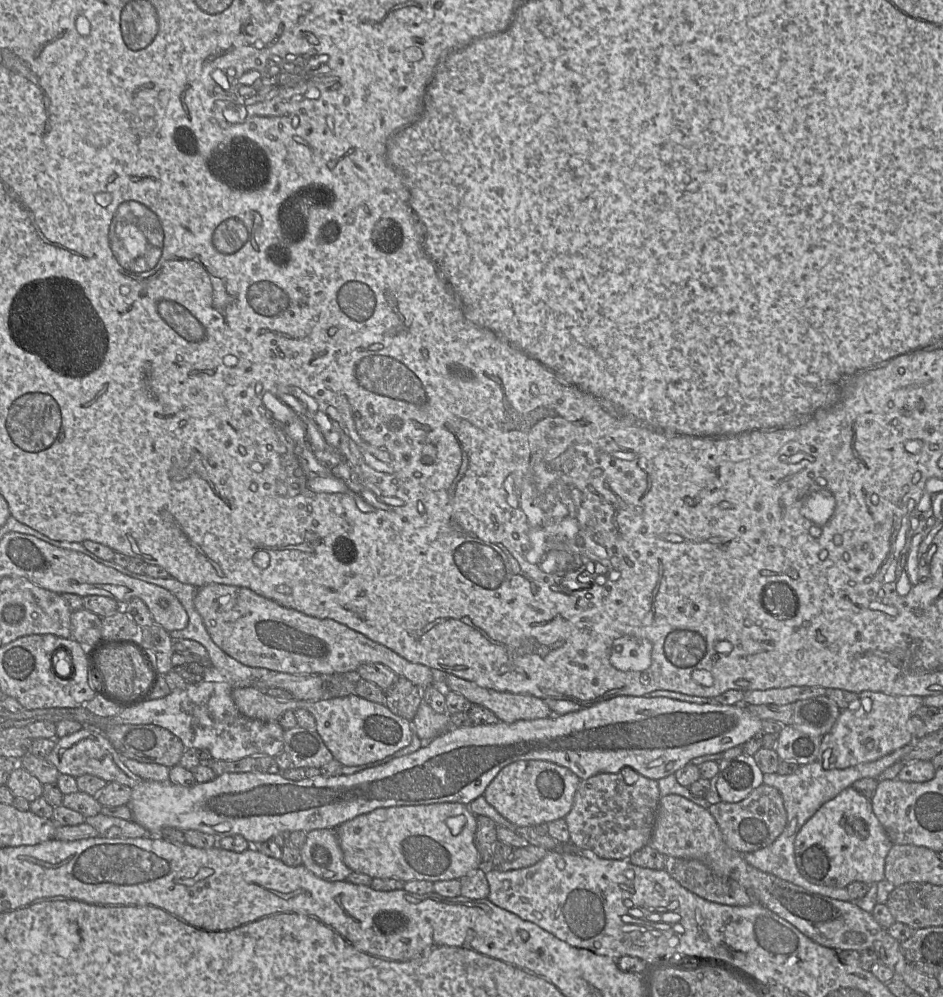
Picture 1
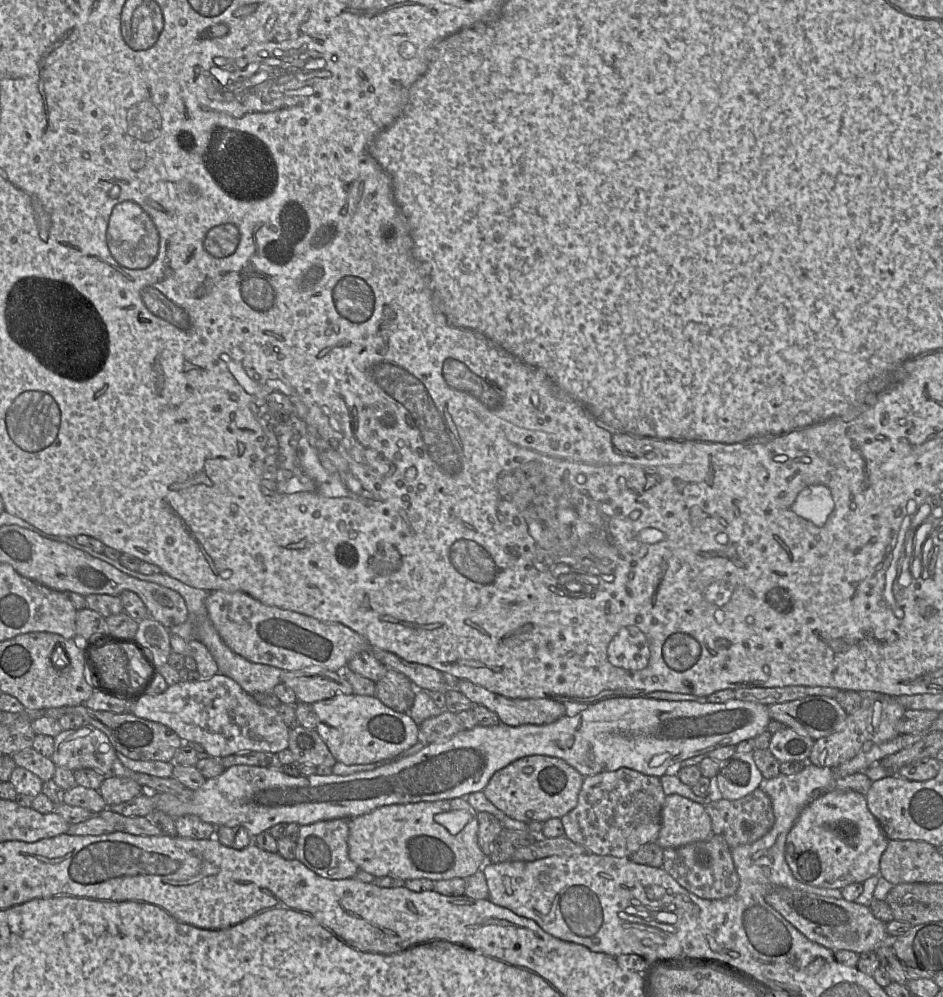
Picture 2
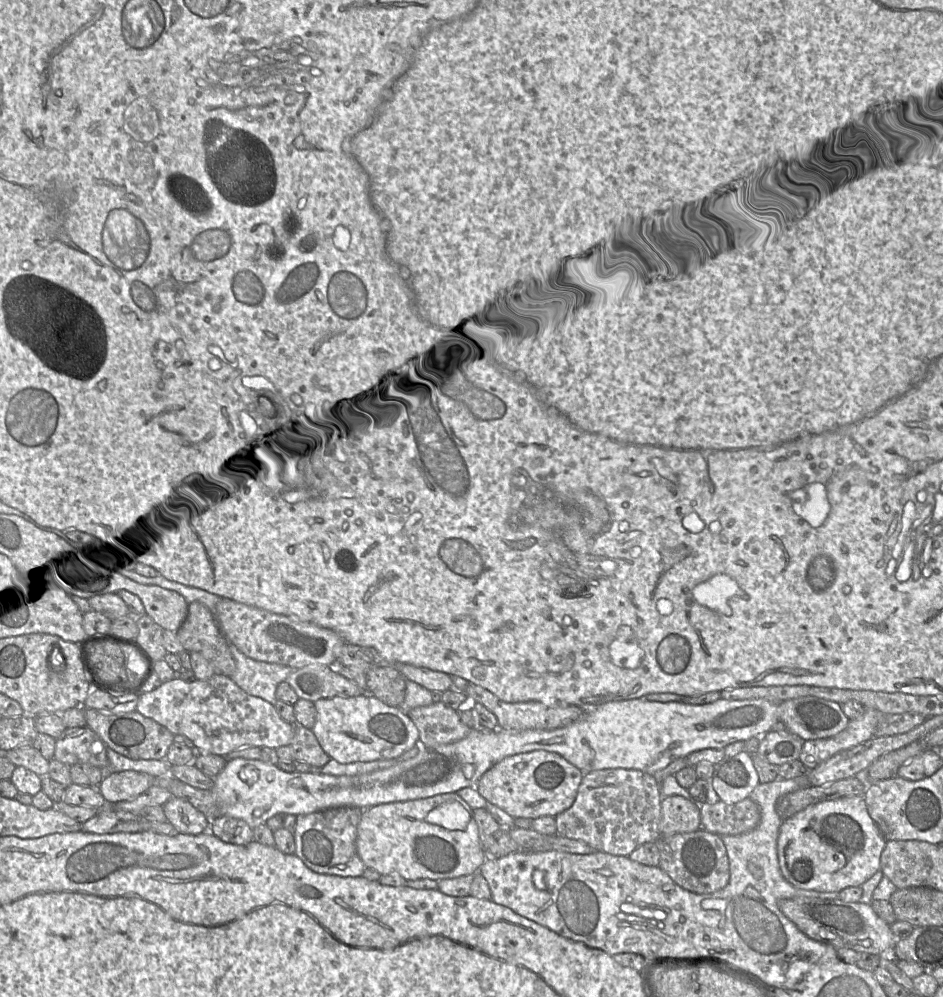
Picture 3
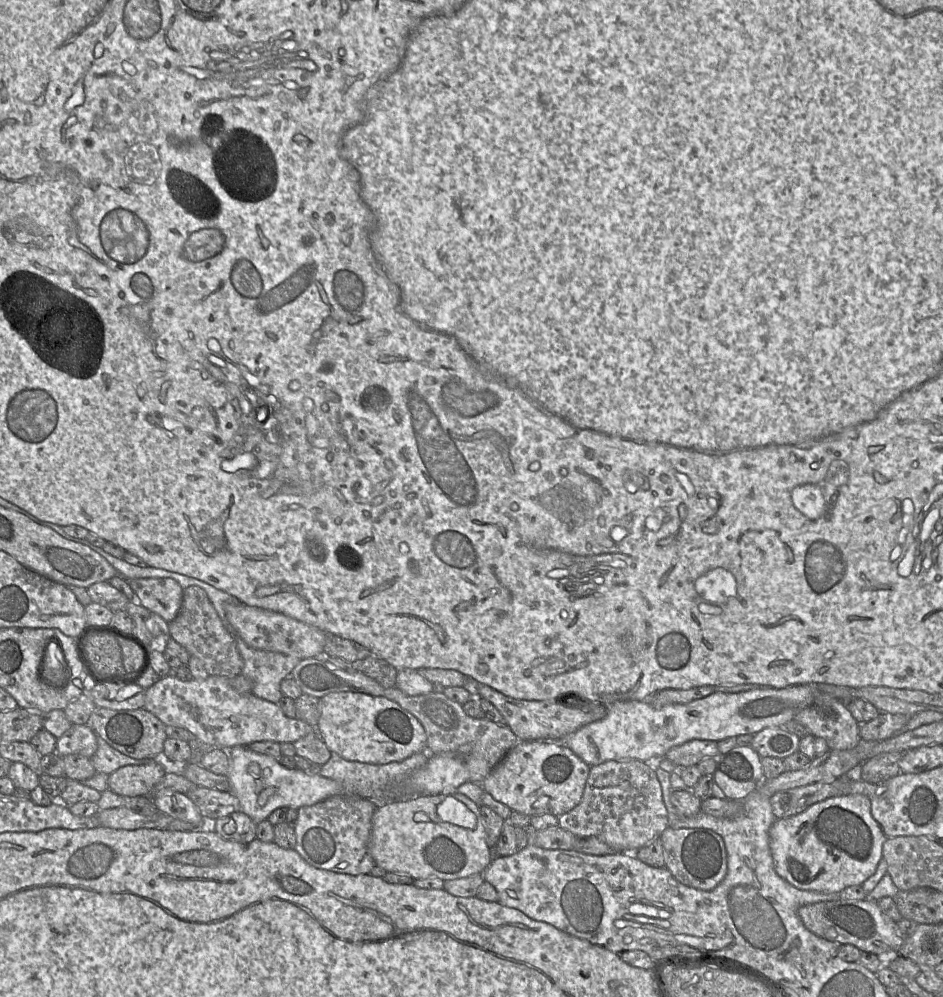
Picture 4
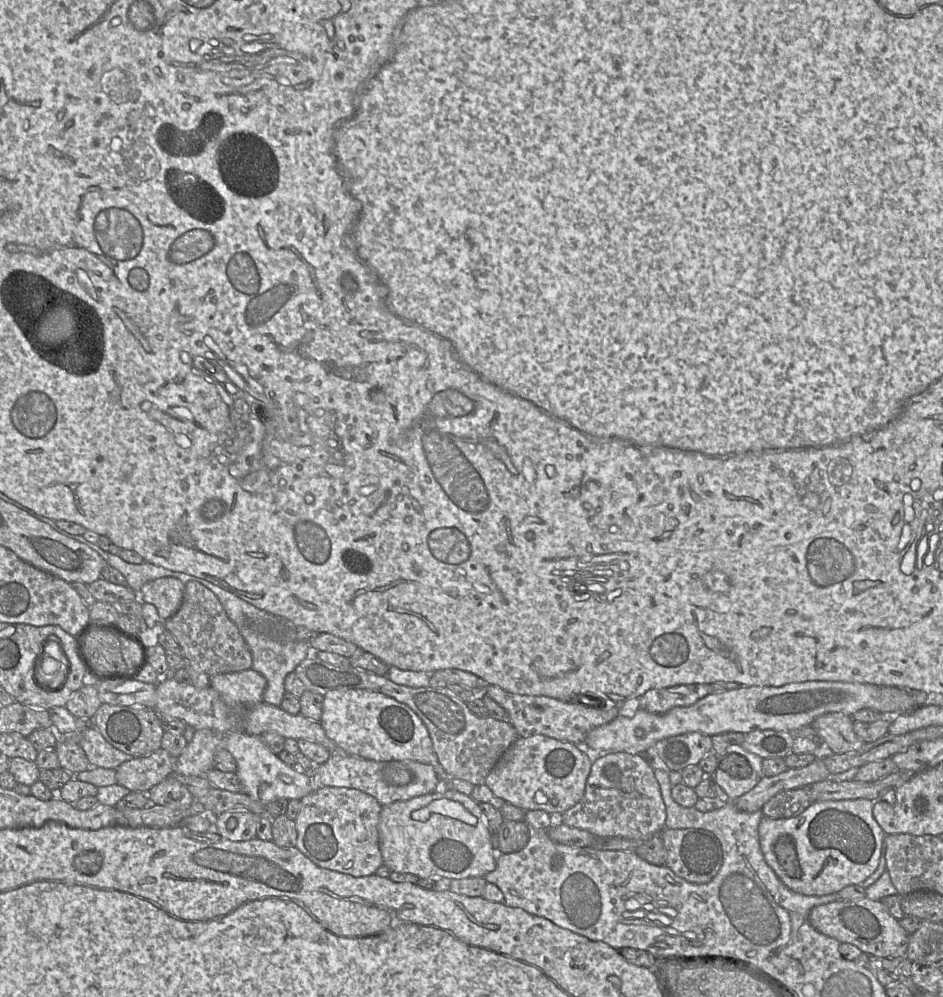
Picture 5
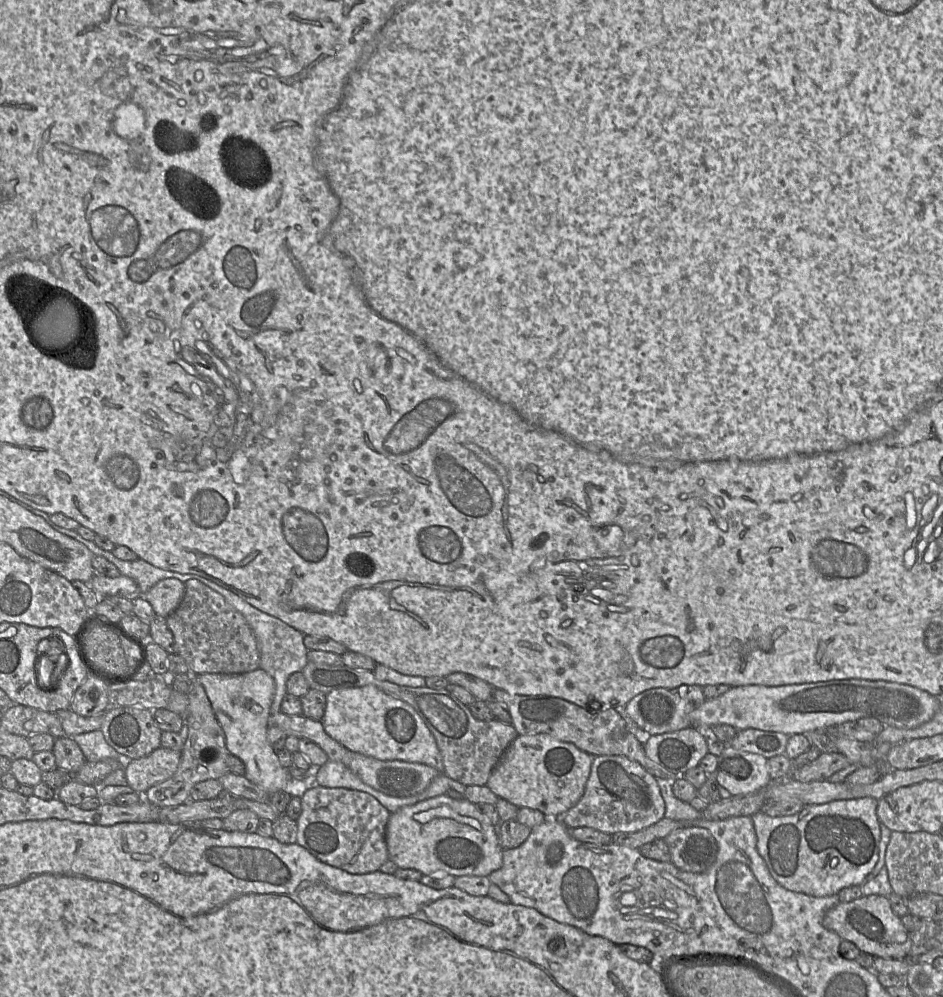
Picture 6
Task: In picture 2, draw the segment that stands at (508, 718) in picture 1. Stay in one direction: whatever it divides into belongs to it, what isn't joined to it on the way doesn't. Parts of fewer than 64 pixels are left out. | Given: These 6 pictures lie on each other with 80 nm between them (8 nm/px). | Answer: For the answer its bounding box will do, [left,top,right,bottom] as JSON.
[456,679,570,726]

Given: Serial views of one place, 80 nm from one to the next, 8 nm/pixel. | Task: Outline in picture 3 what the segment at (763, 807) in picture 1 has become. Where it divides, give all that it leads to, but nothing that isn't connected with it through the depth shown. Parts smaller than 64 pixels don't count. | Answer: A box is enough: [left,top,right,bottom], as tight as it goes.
[700,797,760,836]

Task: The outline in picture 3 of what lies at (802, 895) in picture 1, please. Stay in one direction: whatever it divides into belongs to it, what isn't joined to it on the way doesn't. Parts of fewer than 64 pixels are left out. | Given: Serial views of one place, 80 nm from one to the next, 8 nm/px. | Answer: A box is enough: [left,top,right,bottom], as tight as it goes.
[661,795,899,956]

